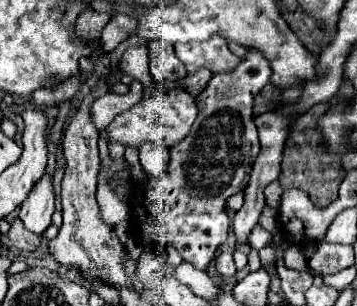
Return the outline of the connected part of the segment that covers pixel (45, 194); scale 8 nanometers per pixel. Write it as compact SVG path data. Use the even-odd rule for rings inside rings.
M44 175L42 181L30 193L30 197L20 205L20 219L28 231L42 235L50 225L52 213L54 213L52 181L48 179L48 175Z

